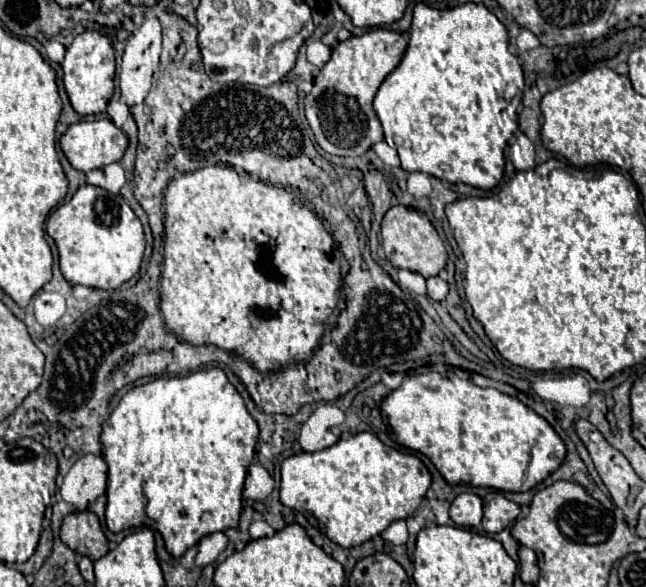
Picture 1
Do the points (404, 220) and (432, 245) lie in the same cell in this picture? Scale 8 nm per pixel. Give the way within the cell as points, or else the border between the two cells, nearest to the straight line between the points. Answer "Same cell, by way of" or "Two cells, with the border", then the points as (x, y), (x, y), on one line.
Same cell, by way of (421, 223)

